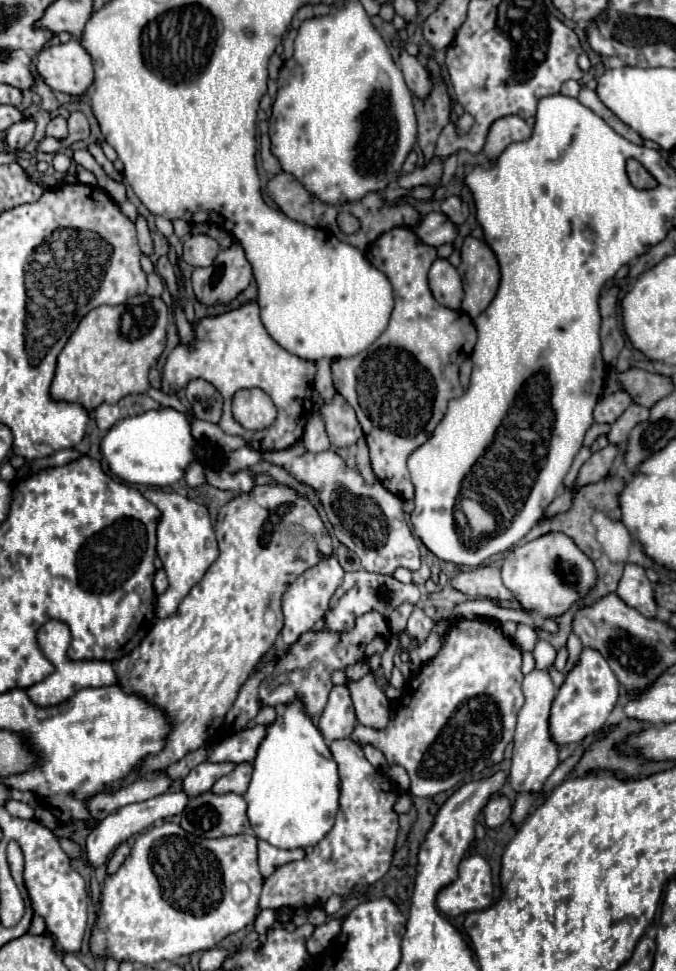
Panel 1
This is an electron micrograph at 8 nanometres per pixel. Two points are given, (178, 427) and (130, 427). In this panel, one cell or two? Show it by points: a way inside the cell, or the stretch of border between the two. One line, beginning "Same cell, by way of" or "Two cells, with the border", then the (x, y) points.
Same cell, by way of (154, 429)

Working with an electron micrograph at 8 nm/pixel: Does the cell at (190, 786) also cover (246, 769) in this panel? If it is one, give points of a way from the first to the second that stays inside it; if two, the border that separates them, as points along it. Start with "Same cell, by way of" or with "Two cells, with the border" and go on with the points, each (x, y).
Two cells, with the border (210, 791), (210, 788), (214, 785), (214, 782), (222, 778), (222, 776), (230, 774), (230, 772), (234, 770), (235, 765)

